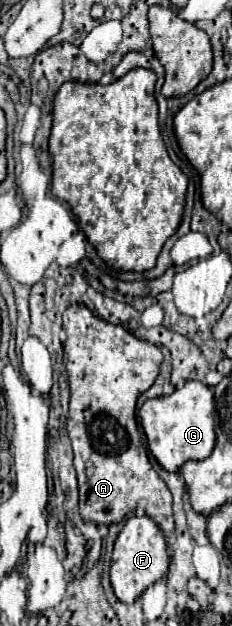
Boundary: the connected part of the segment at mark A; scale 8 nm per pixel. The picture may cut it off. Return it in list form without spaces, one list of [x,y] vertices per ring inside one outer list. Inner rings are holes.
[[[72,305],[64,311],[64,331],[68,335],[64,343],[64,365],[68,371],[68,383],[72,391],[66,429],[74,447],[74,467],[78,473],[82,519],[86,523],[112,525],[122,521],[126,513],[140,509],[148,517],[152,517],[162,531],[172,533],[174,531],[172,495],[166,483],[152,469],[148,453],[140,443],[140,433],[134,417],[134,409],[140,393],[152,387],[154,379],[160,373],[160,365],[162,365],[160,349],[148,341],[136,339],[120,325],[102,321],[84,305]]]

